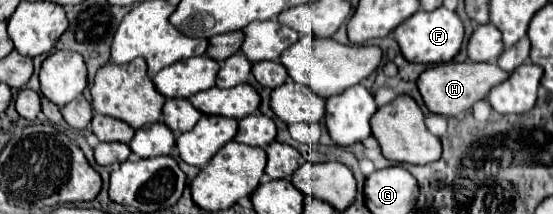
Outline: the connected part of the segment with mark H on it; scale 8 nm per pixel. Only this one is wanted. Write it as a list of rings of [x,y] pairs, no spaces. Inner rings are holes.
[[[446,62],[424,70],[418,78],[418,90],[430,112],[440,116],[458,116],[460,112],[472,110],[474,102],[484,100],[488,92],[498,84],[508,80],[508,72],[498,68],[498,64],[476,64],[476,62]]]

